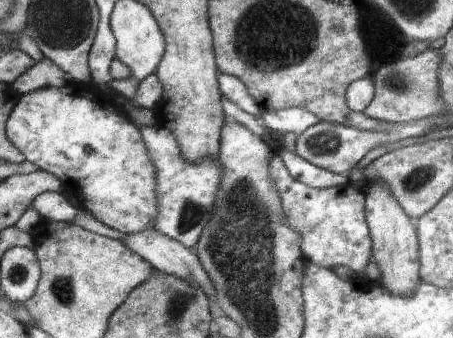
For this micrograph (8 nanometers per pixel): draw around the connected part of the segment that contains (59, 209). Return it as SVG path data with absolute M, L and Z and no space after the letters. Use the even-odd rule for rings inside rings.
M62 192L40 193L30 207L38 211L41 220L73 222L77 207L74 207Z

